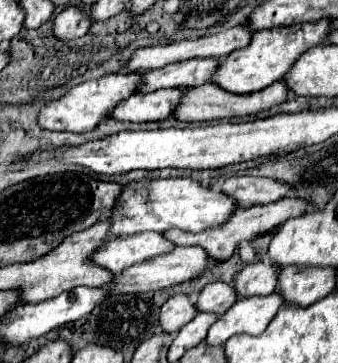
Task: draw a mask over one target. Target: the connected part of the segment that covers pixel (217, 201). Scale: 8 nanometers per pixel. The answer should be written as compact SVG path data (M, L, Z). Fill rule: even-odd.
M179 177L179 179L159 179L151 181L143 189L137 191L125 191L121 193L117 207L113 211L113 235L133 235L141 231L169 231L169 229L183 229L191 233L201 233L203 229L211 229L215 225L223 225L231 219L237 205L221 191L211 191L203 187L199 181L191 177Z

